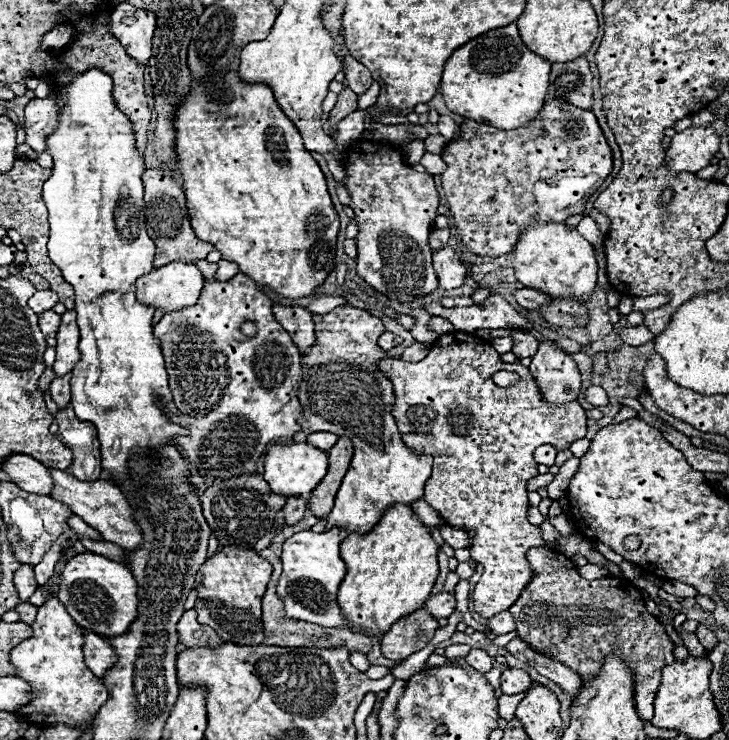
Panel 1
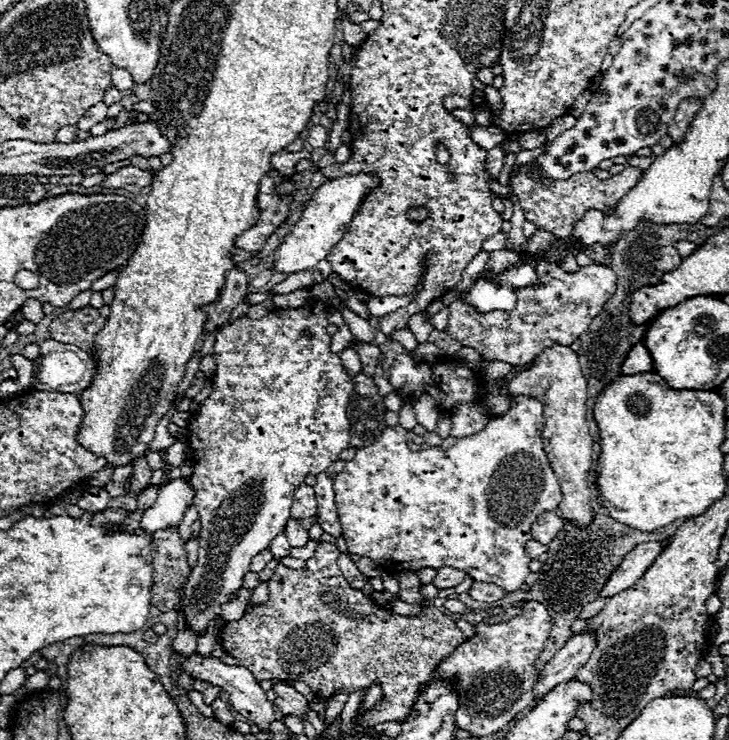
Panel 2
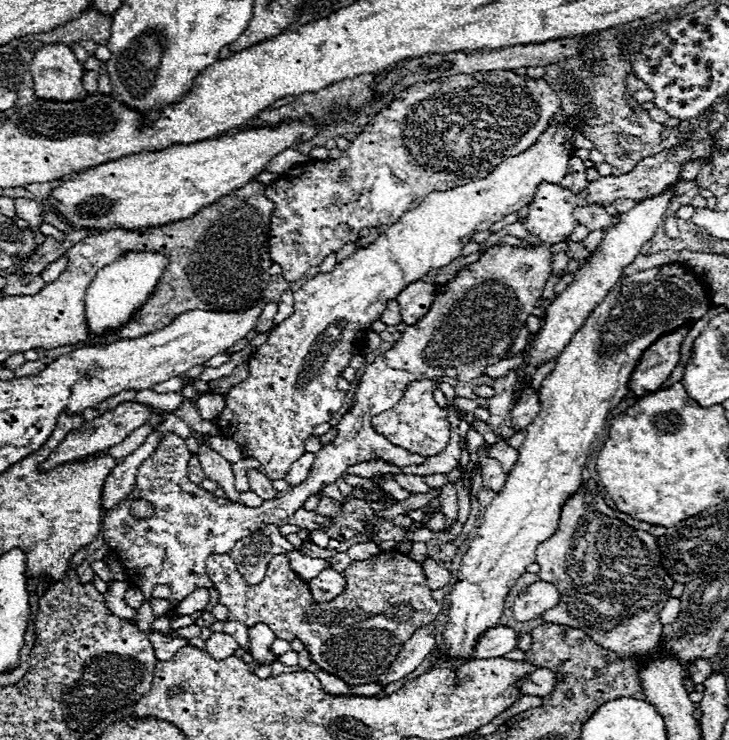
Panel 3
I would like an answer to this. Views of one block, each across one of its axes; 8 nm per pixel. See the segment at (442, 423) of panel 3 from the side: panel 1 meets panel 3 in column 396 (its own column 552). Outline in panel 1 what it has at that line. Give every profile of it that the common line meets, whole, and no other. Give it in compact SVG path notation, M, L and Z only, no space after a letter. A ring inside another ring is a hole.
M450 332L440 336L432 344L428 356L420 362L386 358L378 362L378 368L394 384L396 404L392 416L398 422L404 444L416 452L434 456L432 476L424 488L424 500L442 516L448 526L476 530L470 552L472 558L484 566L484 574L472 592L474 610L482 618L492 618L492 614L510 610L532 578L530 566L526 562L526 550L546 544L540 536L540 528L526 520L530 506L526 484L538 474L538 464L534 462L532 454L542 444L552 444L556 450L566 450L572 442L584 438L586 410L576 400L562 406L550 406L548 402L542 402L542 392L538 390L528 367L520 362L504 364L490 342L474 338L466 332ZM500 370L516 372L520 380L510 388L500 388L492 382L492 376Z

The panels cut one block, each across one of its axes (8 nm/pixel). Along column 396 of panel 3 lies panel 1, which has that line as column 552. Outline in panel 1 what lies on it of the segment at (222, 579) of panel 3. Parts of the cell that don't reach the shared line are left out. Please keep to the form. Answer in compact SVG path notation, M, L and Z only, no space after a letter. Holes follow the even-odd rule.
M542 546L530 548L526 560L534 570L534 576L510 608L518 636L534 650L552 654L556 660L570 666L584 682L598 674L606 654L620 656L634 674L638 714L644 720L650 720L654 716L660 672L666 664L674 662L674 642L658 618L646 612L642 592L624 578L586 580L578 574L576 564L570 558Z

